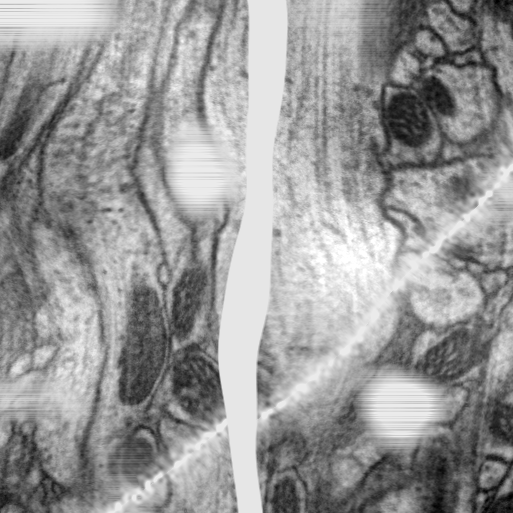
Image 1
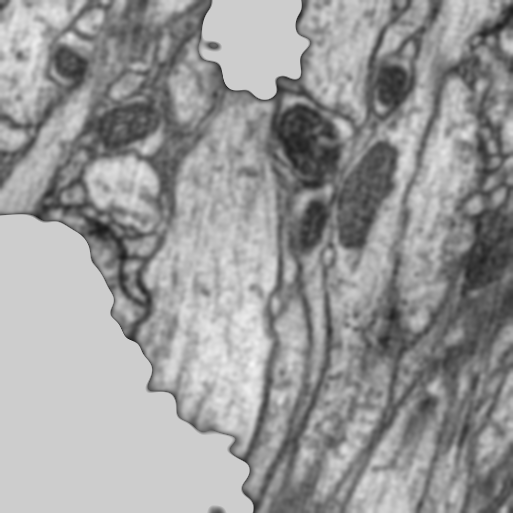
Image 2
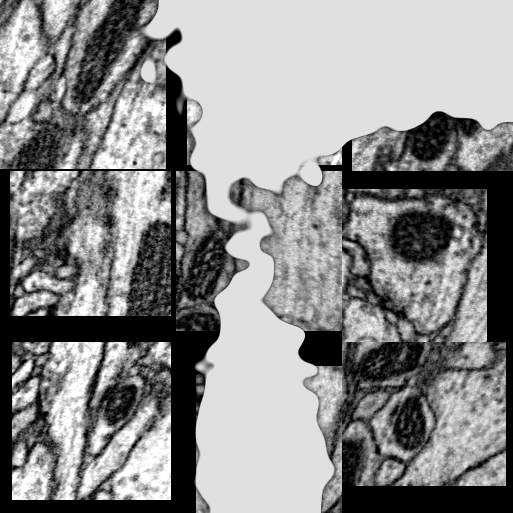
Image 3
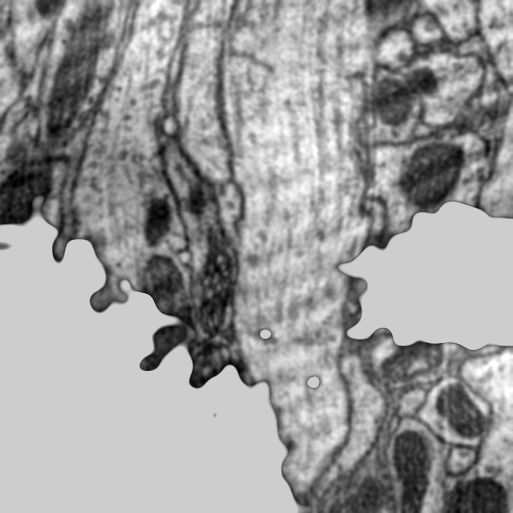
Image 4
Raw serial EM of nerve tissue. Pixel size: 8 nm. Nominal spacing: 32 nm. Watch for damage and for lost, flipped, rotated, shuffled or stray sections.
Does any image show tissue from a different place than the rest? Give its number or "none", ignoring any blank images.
none

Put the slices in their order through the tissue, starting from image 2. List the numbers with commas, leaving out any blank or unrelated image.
2, 1, 3, 4

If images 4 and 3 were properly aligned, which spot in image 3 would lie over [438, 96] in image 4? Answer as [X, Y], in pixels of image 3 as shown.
[473, 138]

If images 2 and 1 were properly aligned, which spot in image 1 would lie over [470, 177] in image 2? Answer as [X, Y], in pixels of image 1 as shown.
[44, 384]

